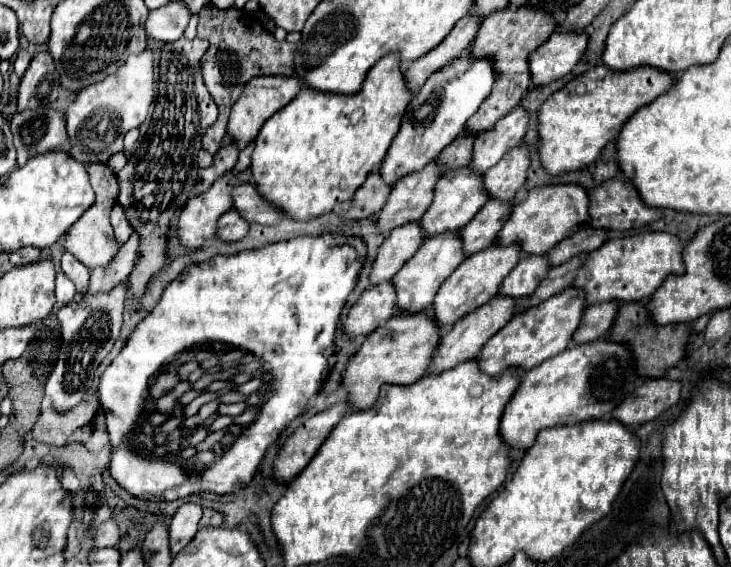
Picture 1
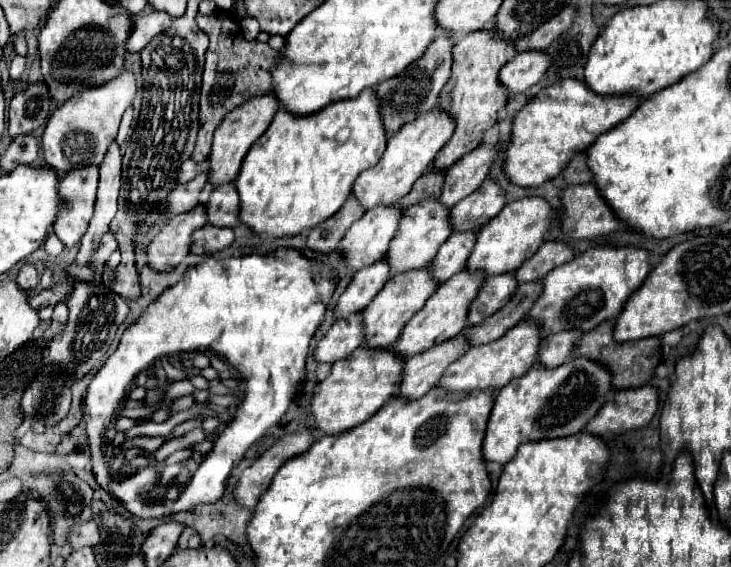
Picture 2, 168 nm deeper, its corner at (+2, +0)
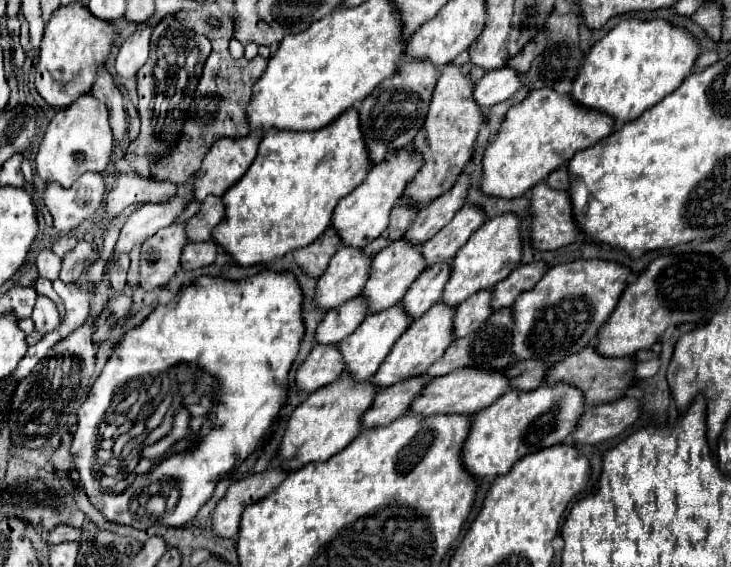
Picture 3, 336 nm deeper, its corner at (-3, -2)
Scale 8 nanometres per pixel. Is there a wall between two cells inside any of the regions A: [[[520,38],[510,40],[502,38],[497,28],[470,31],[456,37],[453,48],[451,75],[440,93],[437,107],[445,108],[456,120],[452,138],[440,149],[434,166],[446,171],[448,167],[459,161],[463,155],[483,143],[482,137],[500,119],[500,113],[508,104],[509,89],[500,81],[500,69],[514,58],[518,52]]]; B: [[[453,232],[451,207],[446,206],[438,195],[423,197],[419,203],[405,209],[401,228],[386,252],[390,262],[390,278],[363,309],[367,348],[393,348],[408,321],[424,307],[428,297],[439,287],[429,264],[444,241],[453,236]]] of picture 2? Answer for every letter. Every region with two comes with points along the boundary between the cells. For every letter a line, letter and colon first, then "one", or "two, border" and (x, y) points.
A: one
B: two, border (428, 266), (401, 271), (390, 278)

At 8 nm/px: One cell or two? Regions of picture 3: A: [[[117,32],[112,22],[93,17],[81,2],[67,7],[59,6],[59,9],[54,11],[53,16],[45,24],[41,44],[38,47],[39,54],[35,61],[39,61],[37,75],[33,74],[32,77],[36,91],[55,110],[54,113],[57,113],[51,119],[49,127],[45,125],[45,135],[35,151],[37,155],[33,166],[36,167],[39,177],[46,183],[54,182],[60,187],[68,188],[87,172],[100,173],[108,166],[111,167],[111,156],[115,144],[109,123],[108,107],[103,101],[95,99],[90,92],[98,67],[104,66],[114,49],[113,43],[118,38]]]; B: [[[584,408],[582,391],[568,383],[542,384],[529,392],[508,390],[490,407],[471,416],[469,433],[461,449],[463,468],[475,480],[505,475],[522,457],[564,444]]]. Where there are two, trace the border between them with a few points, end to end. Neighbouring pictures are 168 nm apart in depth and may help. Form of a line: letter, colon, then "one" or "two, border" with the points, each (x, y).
A: two, border (89, 92), (81, 94), (65, 108), (54, 109)
B: one

